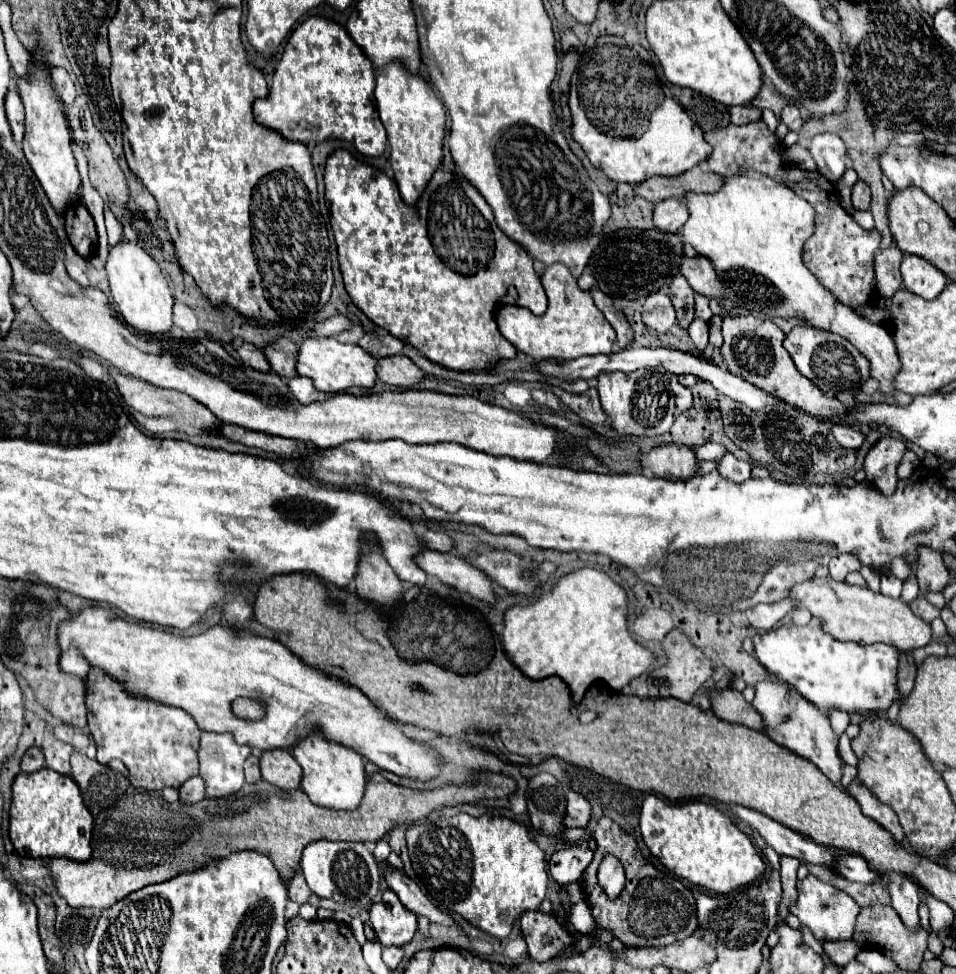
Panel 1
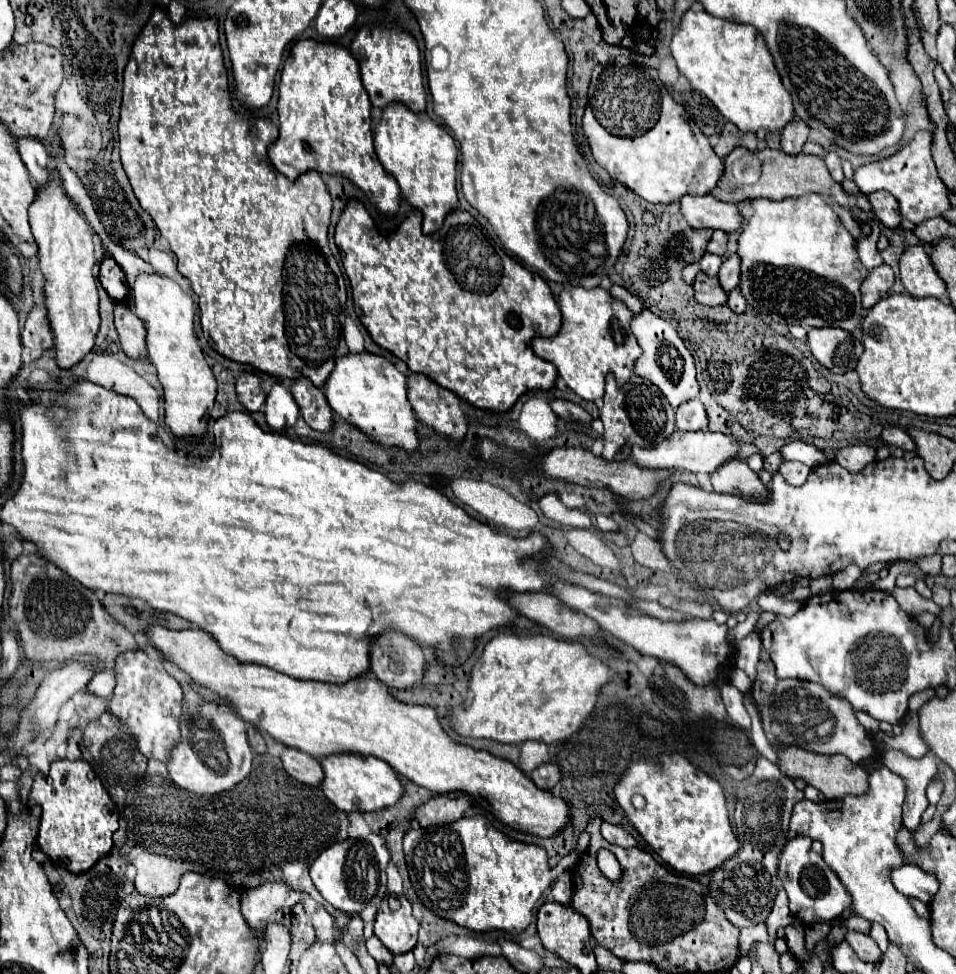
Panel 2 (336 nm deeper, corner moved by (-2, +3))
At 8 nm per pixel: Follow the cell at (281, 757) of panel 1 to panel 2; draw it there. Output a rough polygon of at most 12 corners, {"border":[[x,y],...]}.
{"border":[[284,748],[286,772],[310,786],[322,784],[320,760]]}

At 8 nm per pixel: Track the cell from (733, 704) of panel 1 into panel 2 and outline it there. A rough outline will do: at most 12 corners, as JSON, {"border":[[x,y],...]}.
{"border":[[780,748],[780,770],[826,798],[868,792],[868,770],[846,756]]}

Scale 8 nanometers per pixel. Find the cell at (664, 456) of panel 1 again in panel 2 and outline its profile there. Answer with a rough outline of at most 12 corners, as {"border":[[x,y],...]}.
{"border":[[744,460],[712,474],[716,492],[766,500],[768,488]]}

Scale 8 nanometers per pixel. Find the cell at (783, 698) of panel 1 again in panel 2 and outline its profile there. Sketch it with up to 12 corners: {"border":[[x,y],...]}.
{"border":[[758,662],[770,746],[878,760],[848,700]]}

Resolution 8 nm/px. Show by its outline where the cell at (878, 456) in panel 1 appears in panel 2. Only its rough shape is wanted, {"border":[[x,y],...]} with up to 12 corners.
{"border":[[844,446],[836,452],[848,472],[860,472],[876,460],[872,446]]}

